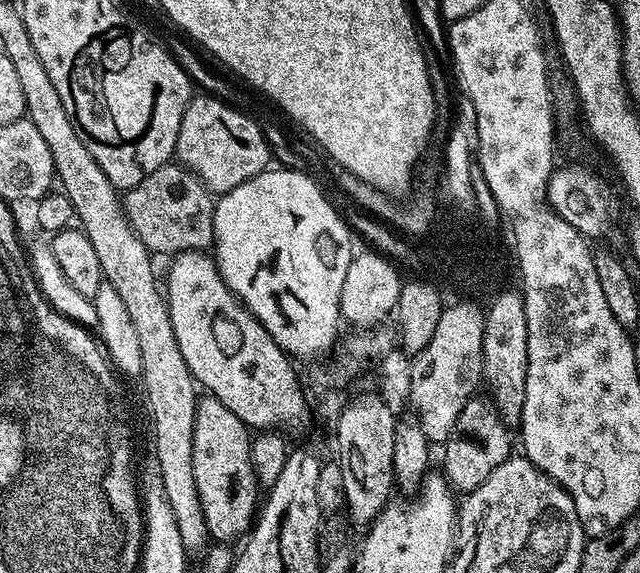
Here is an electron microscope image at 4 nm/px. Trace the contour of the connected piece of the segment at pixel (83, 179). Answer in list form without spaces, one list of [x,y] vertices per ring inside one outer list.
[[[19,28],[17,82],[21,82],[21,90],[25,94],[26,115],[33,120],[43,144],[51,151],[58,183],[73,202],[82,232],[87,235],[89,242],[93,242],[93,251],[97,254],[97,262],[101,262],[104,279],[111,288],[121,294],[121,302],[125,302],[129,318],[137,330],[141,346],[139,372],[141,377],[143,376],[143,388],[147,391],[151,424],[155,427],[155,460],[159,463],[160,474],[163,475],[161,492],[172,508],[177,529],[180,530],[181,542],[186,551],[193,554],[198,548],[206,549],[209,544],[207,522],[193,478],[197,382],[181,354],[181,346],[177,346],[168,304],[161,290],[155,286],[155,276],[151,270],[152,253],[148,252],[131,223],[127,221],[120,193],[105,178],[97,162],[93,162],[89,150],[77,138],[71,118],[63,109],[61,98],[51,84],[47,67],[41,62],[41,58],[37,58],[33,42],[29,34],[23,36],[23,30],[24,28]]]

